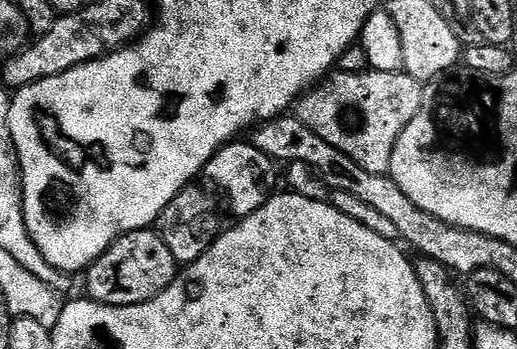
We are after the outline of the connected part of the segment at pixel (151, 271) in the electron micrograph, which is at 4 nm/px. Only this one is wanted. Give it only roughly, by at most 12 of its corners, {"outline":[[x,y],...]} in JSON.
{"outline":[[156,229],[116,238],[84,271],[88,297],[134,306],[179,273]]}

